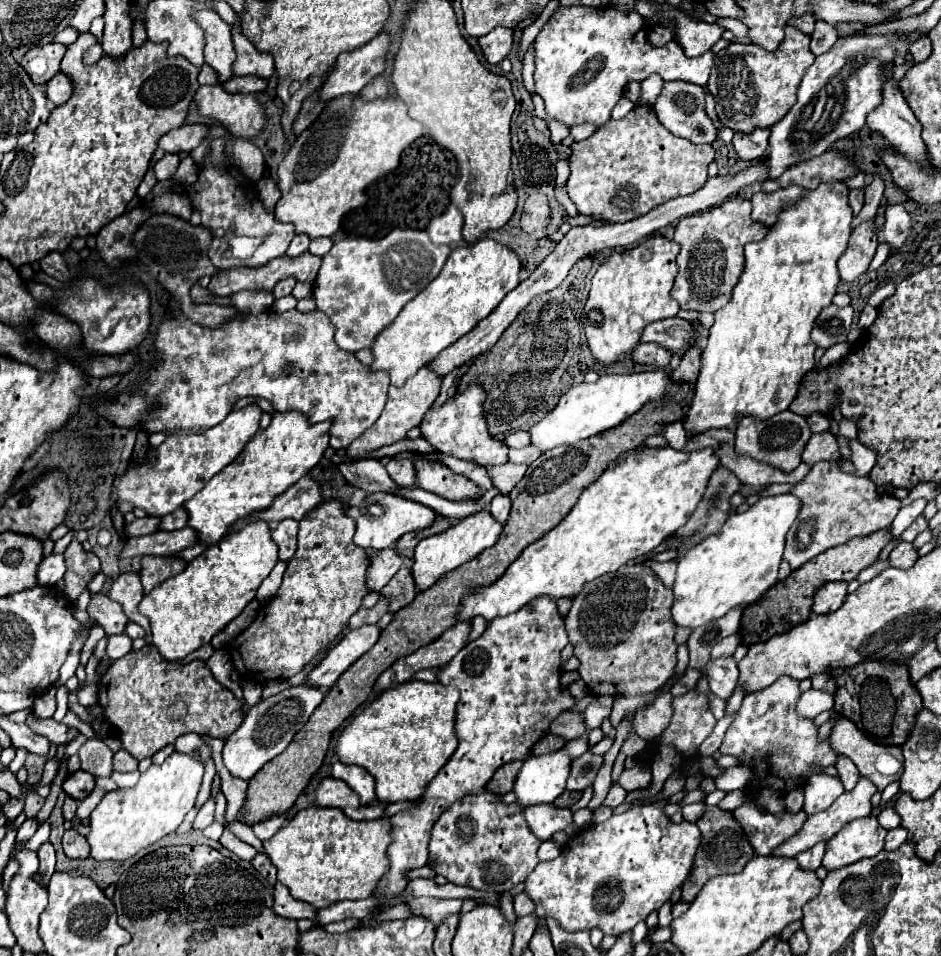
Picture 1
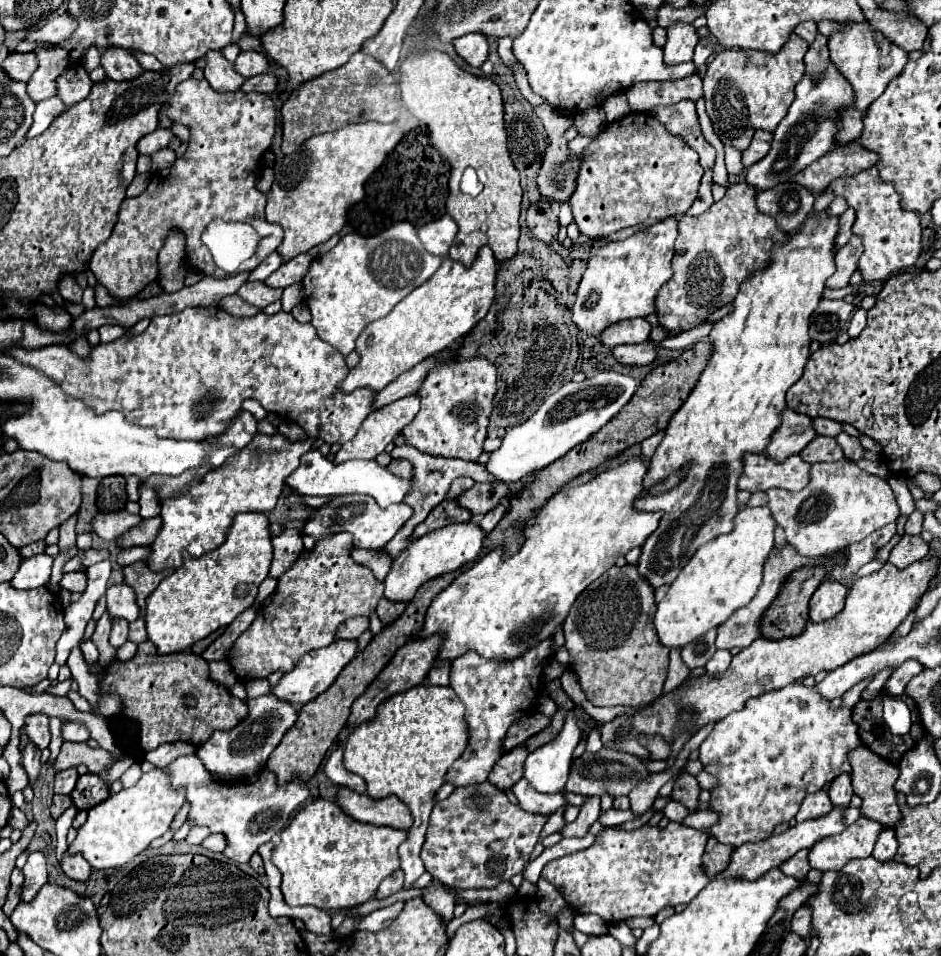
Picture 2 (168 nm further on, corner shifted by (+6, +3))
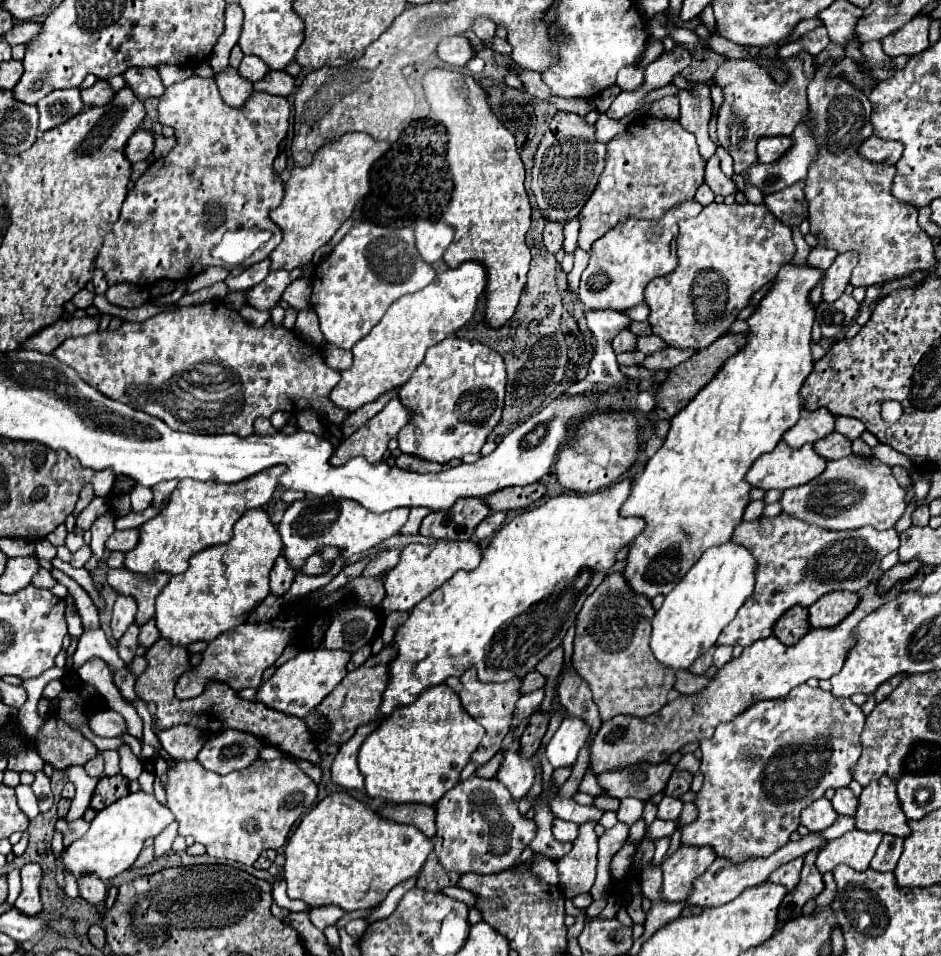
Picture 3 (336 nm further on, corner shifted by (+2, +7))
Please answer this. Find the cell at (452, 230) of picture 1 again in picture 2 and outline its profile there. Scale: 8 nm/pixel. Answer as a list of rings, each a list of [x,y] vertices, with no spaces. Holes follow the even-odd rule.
[[[447,213],[443,217],[419,227],[419,239],[425,245],[425,249],[429,253],[441,255],[441,257],[445,257],[449,253],[449,247],[453,245],[455,235],[457,235],[457,223]]]

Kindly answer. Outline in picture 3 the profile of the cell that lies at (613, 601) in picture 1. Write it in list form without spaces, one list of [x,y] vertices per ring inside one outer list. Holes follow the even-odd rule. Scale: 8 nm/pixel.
[[[621,573],[609,575],[583,603],[577,617],[573,665],[591,687],[601,721],[609,721],[615,715],[647,717],[667,703],[675,675],[671,669],[661,667],[651,653],[649,637],[653,615],[651,601],[635,595]]]

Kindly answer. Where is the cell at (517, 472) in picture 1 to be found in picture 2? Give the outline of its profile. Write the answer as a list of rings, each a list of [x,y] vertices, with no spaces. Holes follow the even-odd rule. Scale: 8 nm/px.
[[[401,445],[401,447],[395,447],[391,451],[391,457],[397,457],[397,459],[407,459],[413,463],[413,479],[411,479],[411,491],[407,493],[405,497],[405,503],[409,503],[413,507],[413,517],[405,523],[405,529],[401,529],[401,533],[397,533],[397,537],[393,537],[393,541],[389,541],[389,545],[385,545],[385,549],[389,551],[391,557],[397,557],[407,545],[409,545],[409,535],[413,533],[415,525],[427,517],[429,509],[433,509],[433,505],[439,505],[447,491],[449,491],[449,485],[453,483],[453,479],[465,475],[465,477],[471,477],[475,481],[483,481],[483,483],[489,483],[489,481],[497,481],[487,469],[483,463],[473,463],[473,461],[461,461],[461,459],[451,459],[451,457],[433,457],[433,455],[425,455],[409,445]]]

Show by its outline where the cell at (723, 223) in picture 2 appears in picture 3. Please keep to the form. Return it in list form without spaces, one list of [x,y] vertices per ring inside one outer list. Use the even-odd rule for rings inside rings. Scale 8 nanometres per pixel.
[[[709,203],[697,217],[679,221],[677,255],[679,265],[675,271],[653,279],[645,287],[645,303],[651,309],[647,321],[651,323],[653,335],[661,337],[669,347],[699,351],[725,335],[737,315],[749,305],[751,295],[773,281],[779,269],[793,259],[795,243],[791,239],[791,229],[777,221],[765,205]]]

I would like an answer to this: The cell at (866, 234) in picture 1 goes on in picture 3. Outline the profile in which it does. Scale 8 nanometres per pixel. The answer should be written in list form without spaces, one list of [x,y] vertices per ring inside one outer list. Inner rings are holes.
[[[857,253],[837,255],[833,265],[825,271],[825,283],[823,283],[823,295],[821,295],[823,301],[833,303],[843,295],[855,265],[857,265]]]

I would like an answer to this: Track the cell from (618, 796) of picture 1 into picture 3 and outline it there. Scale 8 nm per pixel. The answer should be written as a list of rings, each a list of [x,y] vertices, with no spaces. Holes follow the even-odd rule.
[[[623,799],[623,801],[621,801],[621,807],[619,807],[619,811],[617,811],[617,819],[619,819],[621,823],[625,823],[625,825],[631,827],[635,821],[641,819],[643,807],[645,807],[643,801],[637,801],[637,799]]]

